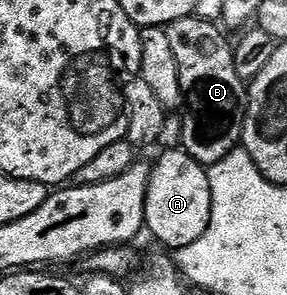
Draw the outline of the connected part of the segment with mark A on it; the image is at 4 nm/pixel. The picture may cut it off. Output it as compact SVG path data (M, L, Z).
M164 150L159 153L156 164L151 165L152 173L146 190L144 226L147 235L152 235L168 250L190 246L206 234L206 226L212 213L212 187L208 168L183 150Z

